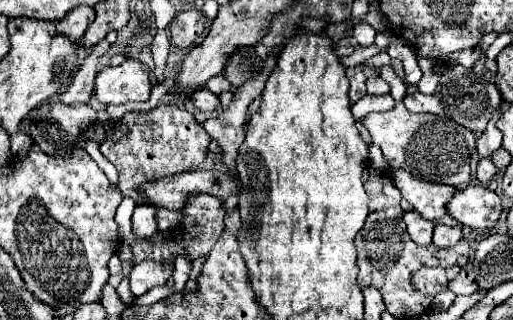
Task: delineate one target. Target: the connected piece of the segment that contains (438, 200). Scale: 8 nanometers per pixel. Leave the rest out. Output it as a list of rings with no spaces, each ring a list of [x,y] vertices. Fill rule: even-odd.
[[[391,170],[393,176],[393,186],[401,190],[403,198],[425,218],[425,220],[439,220],[441,216],[447,214],[445,204],[449,202],[451,194],[455,194],[455,188],[445,186],[445,184],[433,184],[419,180],[411,176],[407,170]]]

